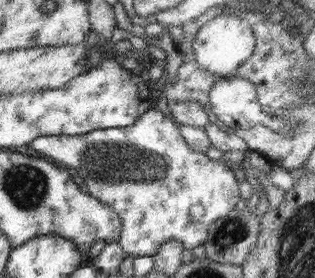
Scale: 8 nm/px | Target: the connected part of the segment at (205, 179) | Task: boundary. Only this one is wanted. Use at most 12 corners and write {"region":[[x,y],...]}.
{"region":[[165,108],[132,126],[40,136],[120,217],[134,257],[191,250],[235,210],[226,162]]}

